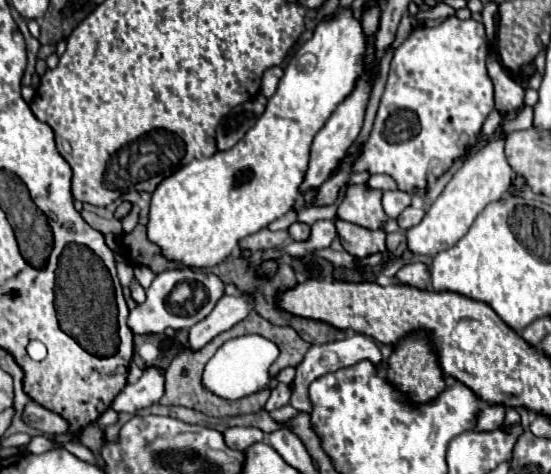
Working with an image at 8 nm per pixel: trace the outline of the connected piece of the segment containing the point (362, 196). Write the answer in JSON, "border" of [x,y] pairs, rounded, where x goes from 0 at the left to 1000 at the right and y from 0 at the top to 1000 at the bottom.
{"border":[[[637,388],[630,392],[623,426],[612,435],[612,460],[684,485],[702,464],[691,435],[691,414],[695,401],[677,401],[666,388]]]}

